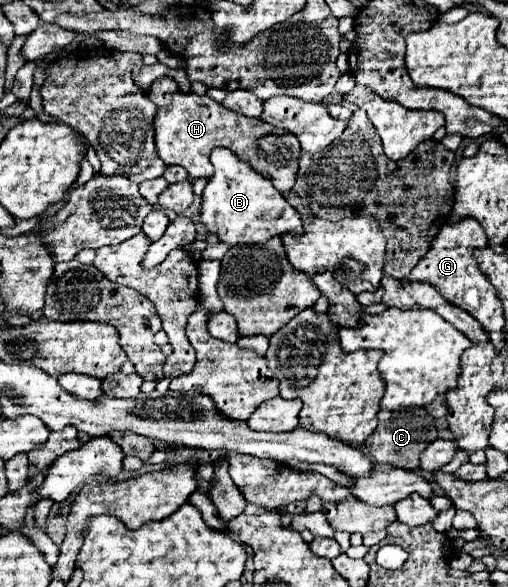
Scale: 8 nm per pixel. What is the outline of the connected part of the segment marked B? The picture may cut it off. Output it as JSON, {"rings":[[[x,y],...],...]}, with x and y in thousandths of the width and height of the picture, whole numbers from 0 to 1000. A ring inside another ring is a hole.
{"rings":[[[423,252],[415,259],[415,279],[423,293],[396,330],[392,361],[392,371],[407,385],[411,399],[423,399],[451,419],[494,419],[522,416],[537,402],[565,395],[581,395],[581,402],[596,395],[589,361],[553,334],[549,324],[541,324],[526,303],[494,290],[490,279],[478,279],[478,273],[470,273],[447,252]]]}

